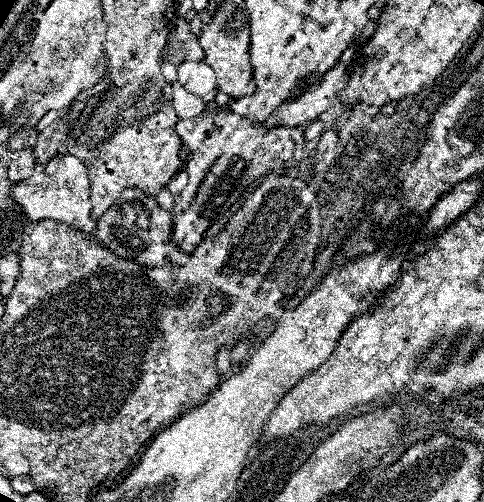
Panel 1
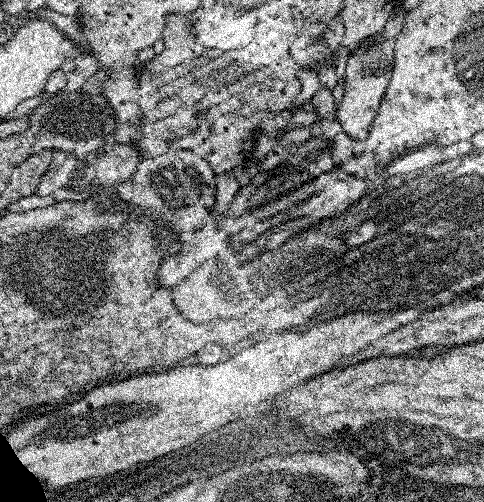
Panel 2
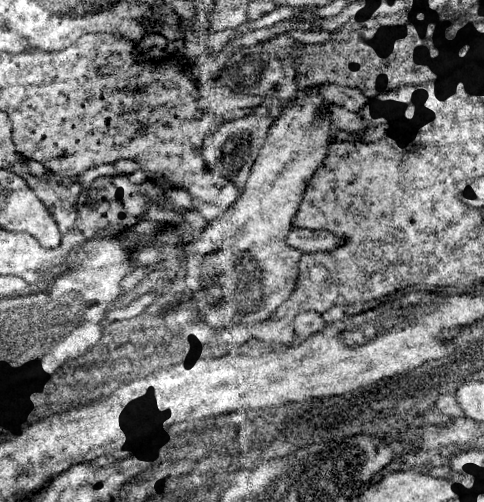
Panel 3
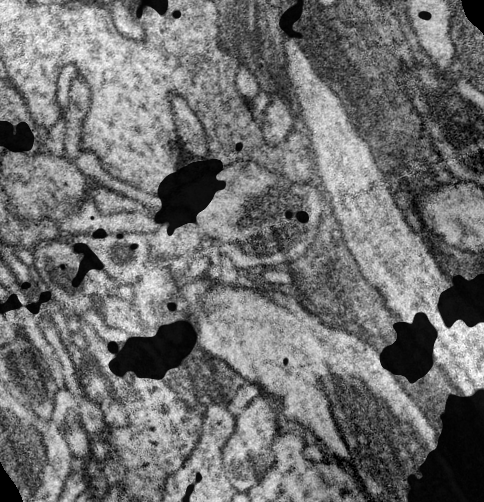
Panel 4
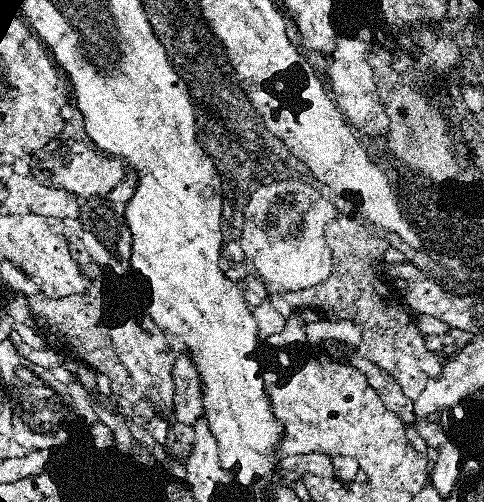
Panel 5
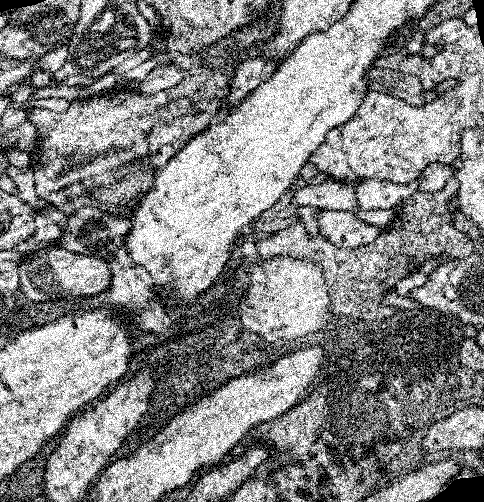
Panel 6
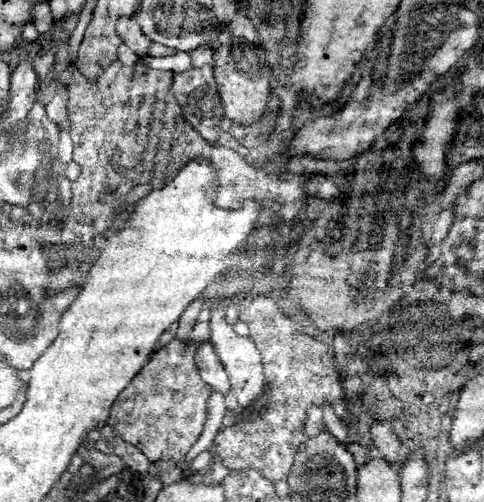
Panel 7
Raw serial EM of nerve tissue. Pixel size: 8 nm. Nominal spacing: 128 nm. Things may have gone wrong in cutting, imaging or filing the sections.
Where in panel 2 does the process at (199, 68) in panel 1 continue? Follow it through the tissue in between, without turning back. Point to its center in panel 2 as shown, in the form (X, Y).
(325, 108)

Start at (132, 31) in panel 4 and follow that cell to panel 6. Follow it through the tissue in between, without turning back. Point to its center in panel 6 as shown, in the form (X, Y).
(433, 179)

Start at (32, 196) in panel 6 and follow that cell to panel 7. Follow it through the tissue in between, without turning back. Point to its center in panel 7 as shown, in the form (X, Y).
(196, 89)

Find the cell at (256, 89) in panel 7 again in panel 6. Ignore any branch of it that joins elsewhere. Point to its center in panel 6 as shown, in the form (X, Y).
(53, 275)

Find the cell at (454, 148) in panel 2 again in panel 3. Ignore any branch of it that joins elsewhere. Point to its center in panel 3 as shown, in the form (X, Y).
(0, 287)

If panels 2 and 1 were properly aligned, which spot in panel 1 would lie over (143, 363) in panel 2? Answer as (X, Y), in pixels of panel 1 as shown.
(184, 405)

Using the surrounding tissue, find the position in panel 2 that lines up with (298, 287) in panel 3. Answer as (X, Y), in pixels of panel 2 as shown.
(188, 325)

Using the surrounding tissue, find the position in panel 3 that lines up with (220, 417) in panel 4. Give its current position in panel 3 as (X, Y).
(55, 196)

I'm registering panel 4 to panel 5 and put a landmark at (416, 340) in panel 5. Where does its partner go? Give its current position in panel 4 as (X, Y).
(218, 57)

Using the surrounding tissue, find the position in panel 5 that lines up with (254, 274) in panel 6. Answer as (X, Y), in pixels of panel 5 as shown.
(263, 234)

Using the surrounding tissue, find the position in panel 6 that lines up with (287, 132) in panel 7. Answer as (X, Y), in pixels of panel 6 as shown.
(132, 316)

